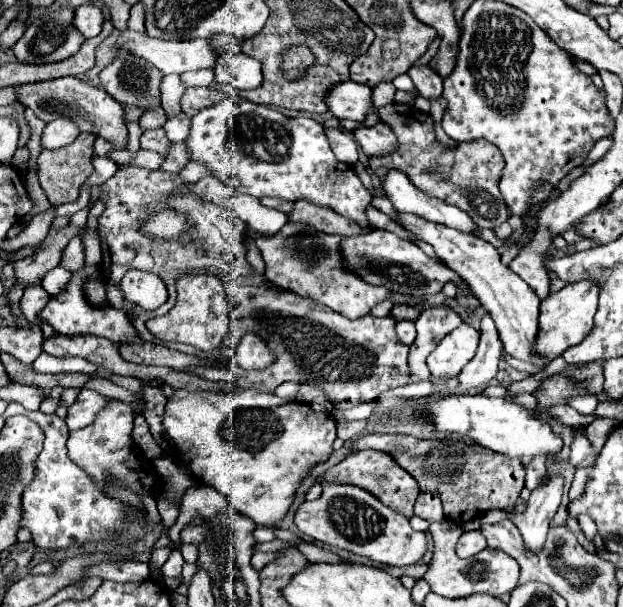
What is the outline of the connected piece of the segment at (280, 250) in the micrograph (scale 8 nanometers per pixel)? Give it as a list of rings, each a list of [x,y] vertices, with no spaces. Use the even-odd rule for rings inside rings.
[[[286,224],[274,236],[260,236],[258,232],[254,232],[254,238],[266,262],[266,278],[274,286],[284,286],[284,290],[288,288],[302,296],[310,296],[346,318],[360,318],[368,314],[390,294],[390,290],[386,290],[384,286],[366,284],[342,266],[338,254],[340,236],[316,232],[314,228],[302,224]]]

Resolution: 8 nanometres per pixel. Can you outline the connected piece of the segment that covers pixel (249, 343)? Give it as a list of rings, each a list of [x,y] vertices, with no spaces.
[[[246,334],[246,336],[242,336],[242,340],[236,348],[234,360],[240,368],[246,368],[246,370],[258,368],[258,370],[262,370],[272,362],[272,354],[258,336]]]

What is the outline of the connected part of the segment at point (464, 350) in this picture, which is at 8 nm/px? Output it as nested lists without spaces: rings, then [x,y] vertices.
[[[462,324],[460,328],[446,334],[438,342],[436,350],[432,350],[432,354],[428,356],[428,368],[432,376],[456,376],[474,358],[476,346],[478,330],[468,324]]]

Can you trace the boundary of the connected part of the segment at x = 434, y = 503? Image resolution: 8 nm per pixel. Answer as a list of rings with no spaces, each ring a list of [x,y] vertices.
[[[420,492],[414,504],[414,514],[424,518],[424,520],[444,520],[444,512],[442,512],[442,502],[438,494],[424,494]]]

